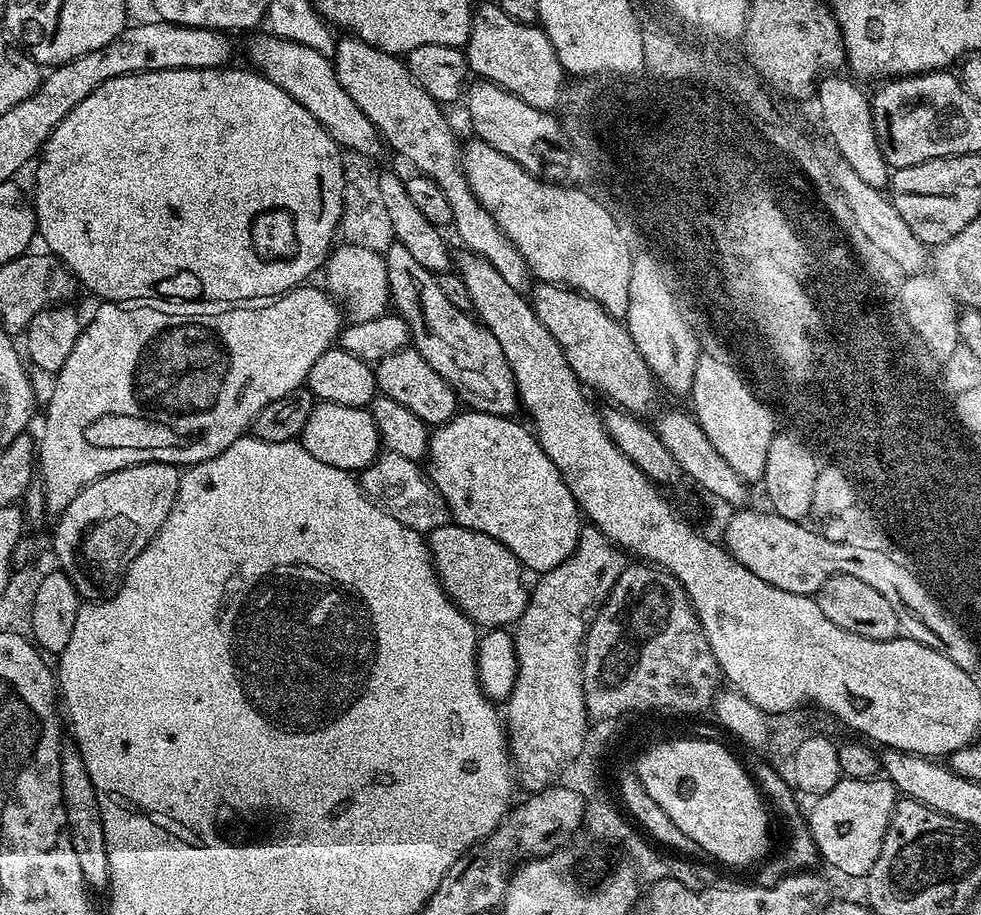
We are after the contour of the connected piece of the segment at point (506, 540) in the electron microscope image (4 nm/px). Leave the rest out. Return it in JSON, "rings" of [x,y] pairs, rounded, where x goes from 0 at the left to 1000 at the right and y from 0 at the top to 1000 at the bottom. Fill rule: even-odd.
{"rings":[[[469,448],[455,462],[441,467],[436,478],[434,516],[457,550],[457,563],[473,577],[499,584],[530,612],[539,626],[565,623],[585,605],[591,592],[593,561],[571,515],[552,492],[550,482],[526,457]]]}

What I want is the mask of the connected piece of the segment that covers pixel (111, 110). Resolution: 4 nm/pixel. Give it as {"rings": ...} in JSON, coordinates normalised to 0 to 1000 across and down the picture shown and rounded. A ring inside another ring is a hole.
{"rings":[[[229,72],[227,74],[178,74],[177,77],[153,77],[152,79],[138,79],[137,81],[128,81],[120,85],[112,85],[108,90],[104,90],[104,94],[100,94],[100,98],[96,98],[96,103],[84,107],[84,111],[80,111],[80,116],[75,116],[75,120],[71,120],[71,125],[67,125],[67,129],[63,129],[63,133],[59,133],[59,138],[51,146],[51,151],[45,157],[43,163],[43,174],[36,180],[36,204],[35,226],[37,230],[37,247],[39,250],[40,261],[45,261],[45,267],[50,277],[56,280],[83,311],[86,310],[101,327],[106,330],[155,330],[158,323],[176,323],[179,328],[236,328],[232,330],[265,330],[270,326],[280,326],[288,323],[291,319],[297,319],[298,316],[307,314],[311,309],[313,302],[318,302],[322,296],[324,298],[331,292],[331,287],[335,281],[335,277],[340,271],[338,261],[344,260],[345,250],[347,248],[347,237],[350,234],[349,212],[351,211],[351,187],[349,186],[349,162],[343,157],[336,146],[332,146],[332,142],[326,134],[319,129],[316,120],[312,120],[308,116],[304,116],[304,111],[300,111],[300,107],[296,107],[296,103],[292,103],[292,98],[287,98],[283,94],[279,94],[279,90],[275,90],[270,83],[265,82],[260,77],[249,74],[236,74],[238,72]]]}

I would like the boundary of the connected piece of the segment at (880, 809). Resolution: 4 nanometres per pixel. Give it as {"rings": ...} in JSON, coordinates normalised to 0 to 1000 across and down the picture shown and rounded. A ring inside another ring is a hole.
{"rings":[[[858,850],[850,863],[831,871],[827,875],[828,884],[823,884],[824,906],[830,911],[830,920],[836,930],[837,941],[848,949],[853,949],[860,957],[884,958],[886,951],[895,942],[903,907],[907,903],[909,886],[913,883],[915,867],[913,860],[904,850],[891,852],[866,852]]]}

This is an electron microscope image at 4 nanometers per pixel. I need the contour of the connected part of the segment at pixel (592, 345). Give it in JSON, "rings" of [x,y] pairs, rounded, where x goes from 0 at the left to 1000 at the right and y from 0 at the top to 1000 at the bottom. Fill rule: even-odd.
{"rings":[[[547,309],[540,319],[542,338],[548,343],[552,356],[565,365],[565,374],[573,378],[577,396],[585,404],[592,420],[613,428],[627,445],[645,452],[656,452],[669,442],[671,421],[663,400],[650,387],[639,357],[623,345],[608,328],[582,318],[569,310]]]}

